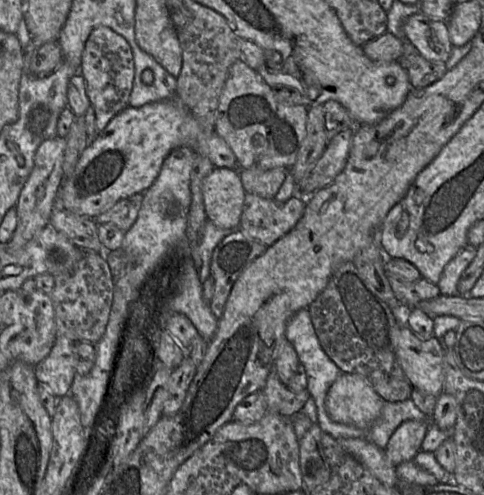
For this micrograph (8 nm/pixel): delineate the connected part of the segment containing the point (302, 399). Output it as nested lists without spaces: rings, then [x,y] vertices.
[[[274,370],[269,374],[262,391],[266,397],[268,411],[289,417],[300,412],[310,397],[307,389],[293,392],[279,380]]]

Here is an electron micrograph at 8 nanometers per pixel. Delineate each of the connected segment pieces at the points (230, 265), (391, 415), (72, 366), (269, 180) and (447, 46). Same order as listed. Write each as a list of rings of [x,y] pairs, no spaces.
[[[240,229],[233,230],[215,247],[210,262],[210,275],[214,279],[210,308],[217,319],[224,313],[227,299],[237,278],[266,249],[266,245]]]
[[[411,398],[400,402],[384,402],[381,414],[368,430],[367,438],[384,449],[395,430],[407,420],[427,421],[430,417],[421,412]]]
[[[58,336],[48,356],[34,366],[38,382],[47,387],[56,398],[70,393],[76,375],[75,342]]]
[[[252,167],[249,169],[240,169],[239,175],[246,193],[274,199],[289,170],[283,167],[269,170]]]
[[[422,12],[409,16],[403,26],[406,40],[429,61],[446,62],[453,46],[447,21],[431,18]]]

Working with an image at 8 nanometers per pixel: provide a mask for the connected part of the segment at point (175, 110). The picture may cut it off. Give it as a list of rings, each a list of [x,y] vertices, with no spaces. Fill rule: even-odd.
[[[174,97],[137,108],[127,107],[113,117],[105,129],[90,140],[74,172],[64,180],[62,174],[62,184],[55,207],[95,219],[119,200],[136,193],[144,193],[158,177],[165,158],[179,147],[188,147],[196,154],[206,156],[217,168],[239,168],[238,161],[227,142],[215,131],[203,129],[192,113]]]

